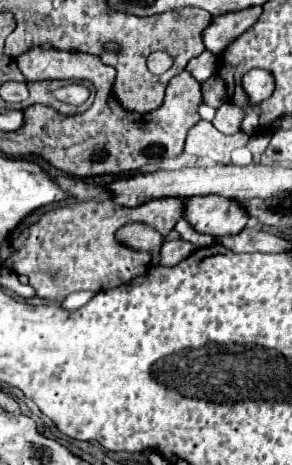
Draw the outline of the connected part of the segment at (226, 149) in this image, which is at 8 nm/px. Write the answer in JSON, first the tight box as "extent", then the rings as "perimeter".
{"extent":[185,122,249,164],"perimeter":[[[197,122],[185,140],[185,152],[193,156],[205,156],[219,164],[229,164],[229,156],[235,148],[245,146],[249,136],[245,132],[237,132],[233,136],[221,134],[211,122]]]}

